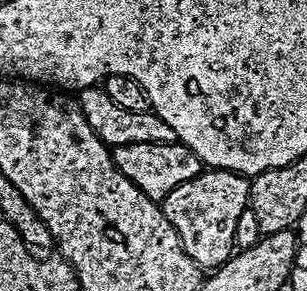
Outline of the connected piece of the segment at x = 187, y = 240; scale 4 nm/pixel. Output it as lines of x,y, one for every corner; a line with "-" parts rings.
212,168
200,171
191,180
179,181
167,196
162,197
161,211
163,217
173,226
173,230
177,230
179,245
187,251
189,258
193,258
193,262
200,269
215,270
233,255
237,218
241,218
241,214
248,211
250,195
248,177
238,172
226,172
224,168

